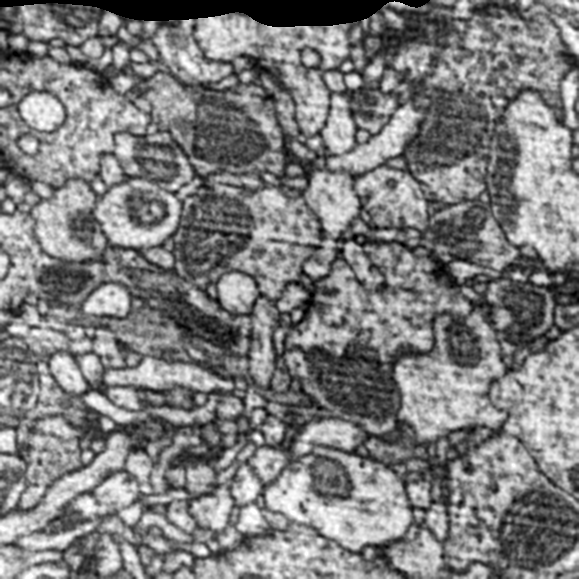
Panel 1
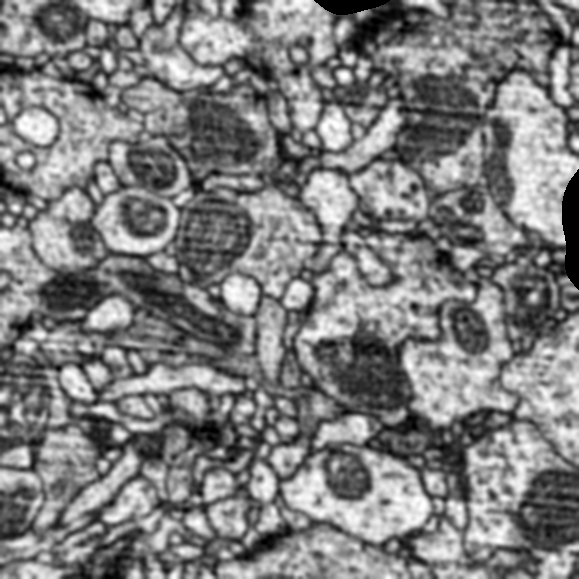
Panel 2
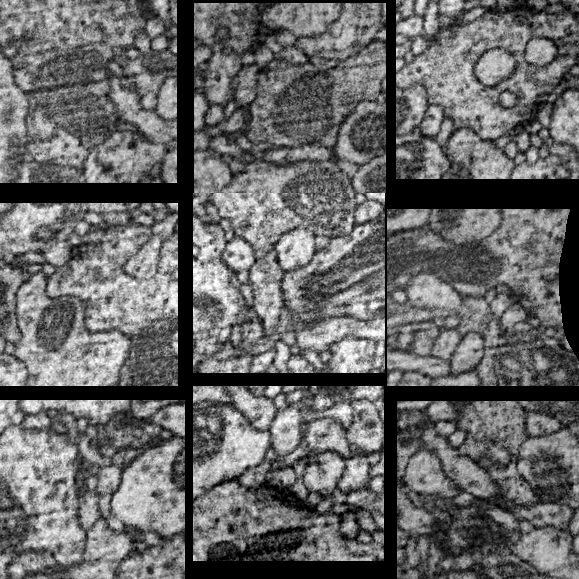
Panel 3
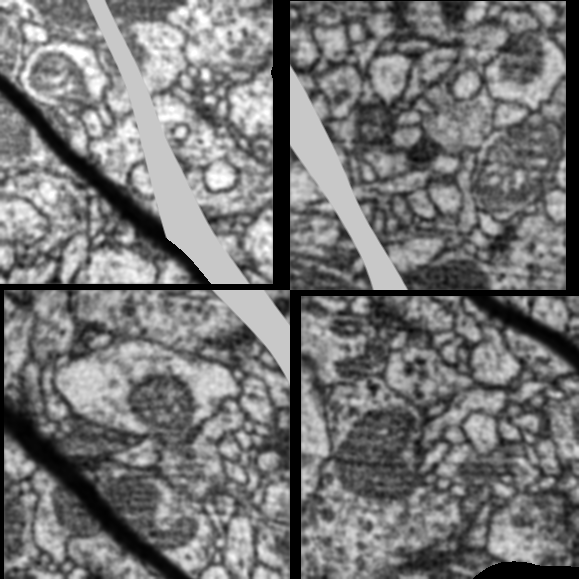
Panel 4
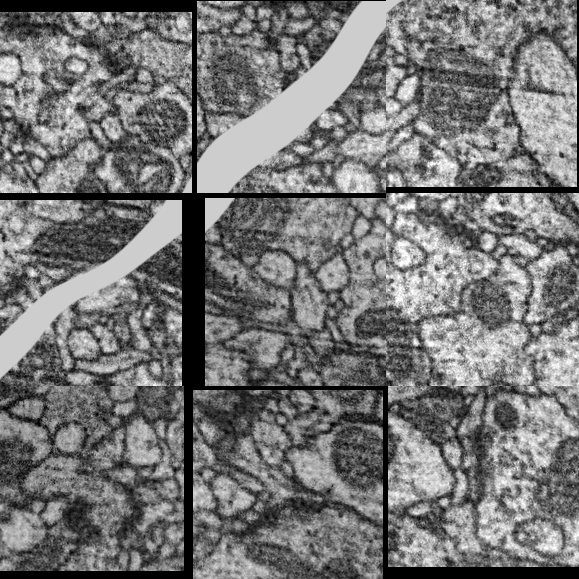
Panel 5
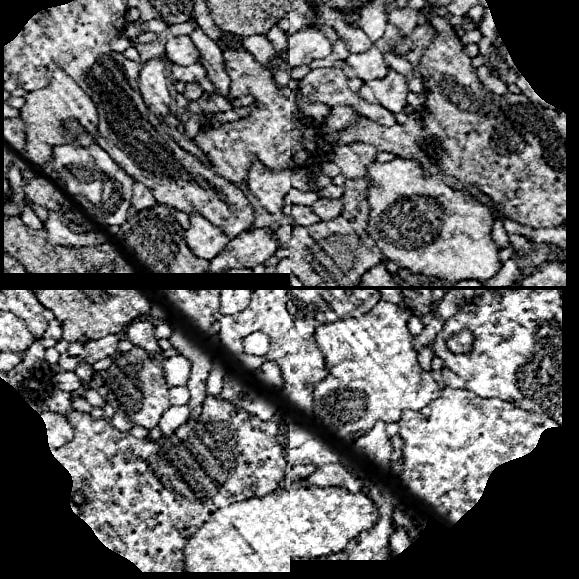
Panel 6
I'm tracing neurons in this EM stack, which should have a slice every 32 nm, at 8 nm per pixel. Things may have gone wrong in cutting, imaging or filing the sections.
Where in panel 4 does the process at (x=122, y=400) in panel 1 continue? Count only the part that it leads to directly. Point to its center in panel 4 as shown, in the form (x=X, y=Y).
(x=388, y=163)

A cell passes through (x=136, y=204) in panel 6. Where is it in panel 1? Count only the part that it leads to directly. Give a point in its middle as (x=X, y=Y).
(x=159, y=256)

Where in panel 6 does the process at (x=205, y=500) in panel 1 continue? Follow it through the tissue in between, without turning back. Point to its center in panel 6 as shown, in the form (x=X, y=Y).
(x=392, y=91)

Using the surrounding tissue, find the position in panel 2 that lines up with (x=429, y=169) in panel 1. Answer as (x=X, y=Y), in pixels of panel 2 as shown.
(x=425, y=159)

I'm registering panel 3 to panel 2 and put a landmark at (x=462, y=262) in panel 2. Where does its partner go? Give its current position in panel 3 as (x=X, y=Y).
(x=57, y=258)

